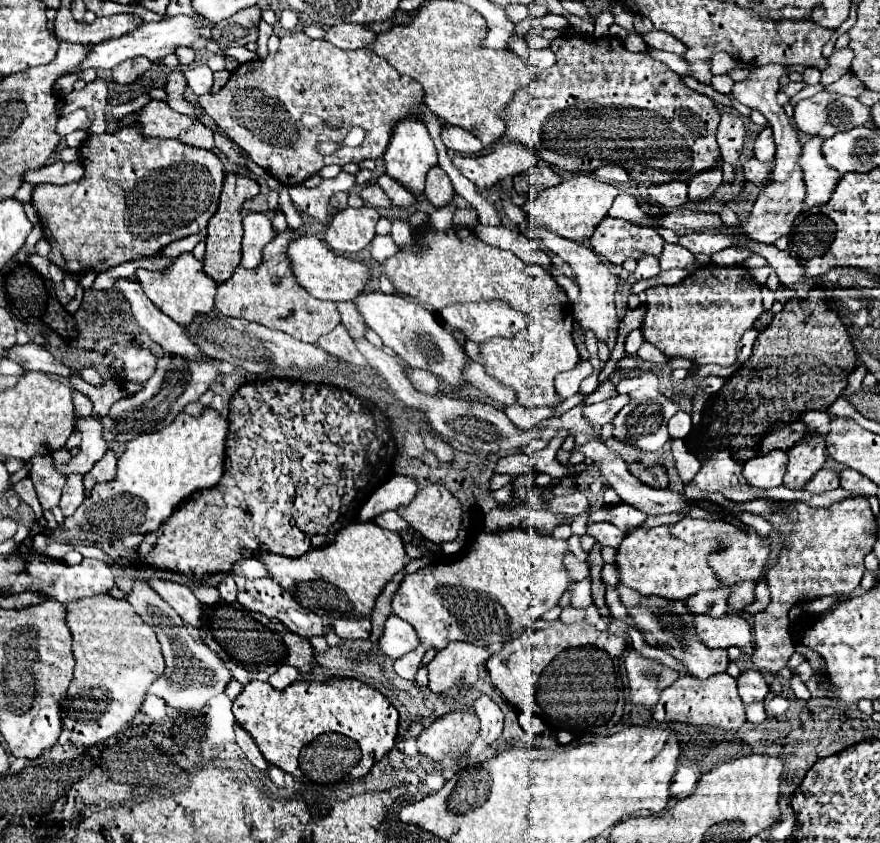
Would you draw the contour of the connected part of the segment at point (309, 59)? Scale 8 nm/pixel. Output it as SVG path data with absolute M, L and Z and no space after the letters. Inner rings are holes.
M297 29L297 31L291 31L285 37L281 37L281 45L275 55L267 55L265 59L257 59L257 61L239 65L231 73L229 81L217 93L201 95L199 107L203 107L215 119L215 123L237 145L241 145L249 153L249 157L259 167L263 167L269 175L273 175L283 185L299 185L299 183L303 183L303 179L307 175L321 171L321 167L325 167L325 165L331 165L331 163L347 165L347 163L359 163L363 159L381 157L385 151L385 145L389 141L389 129L391 129L393 121L397 121L397 117L401 117L401 113L417 113L419 115L417 105L421 101L423 101L421 85L407 75L399 75L385 59L377 57L369 49L355 49L355 51L339 49L339 47L331 45L329 41L311 39L303 31ZM301 113L313 113L313 115L321 117L323 123L319 123L313 129L307 129L299 121ZM329 117L337 117L341 121L341 127L331 129L325 123ZM353 127L361 127L365 131L365 139L361 145L349 147L345 143L337 143L339 149L335 153L331 153L331 155L317 153L315 145L319 141L331 141L331 139L341 141L341 137L345 137Z

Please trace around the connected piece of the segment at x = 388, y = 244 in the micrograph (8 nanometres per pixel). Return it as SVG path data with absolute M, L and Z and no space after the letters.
M385 235L385 237L375 237L369 245L371 249L371 257L377 261L377 263L383 263L387 257L391 257L395 251L399 251L399 247L395 245L393 237L391 235Z

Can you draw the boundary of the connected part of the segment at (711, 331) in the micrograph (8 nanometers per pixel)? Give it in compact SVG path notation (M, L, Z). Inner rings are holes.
M707 263L677 285L655 285L645 293L647 315L641 325L645 341L655 345L667 359L685 357L695 365L733 365L741 335L753 329L763 313L761 287L739 265L719 267Z

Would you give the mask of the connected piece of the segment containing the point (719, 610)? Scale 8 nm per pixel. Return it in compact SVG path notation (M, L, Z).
M719 587L713 591L701 591L687 599L691 613L705 613L711 617L721 617L727 613L727 595L731 593L731 587Z

